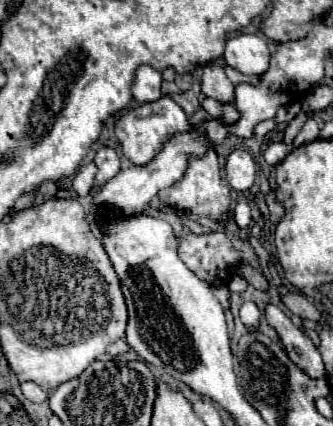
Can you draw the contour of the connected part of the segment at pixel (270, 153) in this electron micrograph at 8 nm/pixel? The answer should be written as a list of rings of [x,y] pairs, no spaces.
[[[284,142],[272,143],[264,152],[264,159],[270,166],[281,162],[294,149],[293,144]]]

